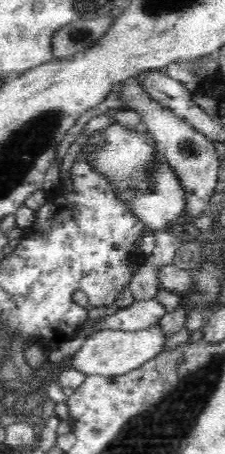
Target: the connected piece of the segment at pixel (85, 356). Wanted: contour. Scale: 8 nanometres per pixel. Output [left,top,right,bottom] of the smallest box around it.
[60,323,164,376]

